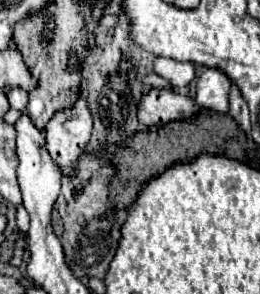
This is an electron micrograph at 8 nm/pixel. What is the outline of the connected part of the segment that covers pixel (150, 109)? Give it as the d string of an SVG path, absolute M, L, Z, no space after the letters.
M148 89L142 91L138 103L138 121L144 125L160 125L170 117L190 117L194 113L194 99L178 95L172 89Z

